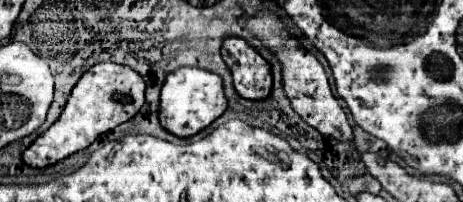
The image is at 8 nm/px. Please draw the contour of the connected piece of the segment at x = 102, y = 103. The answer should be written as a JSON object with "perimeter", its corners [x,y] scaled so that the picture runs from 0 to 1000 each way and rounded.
{"perimeter":[[[212,312],[199,342],[190,342],[173,401],[164,411],[164,431],[151,460],[151,490],[134,550],[134,569],[125,579],[125,599],[117,619],[108,619],[108,639],[99,658],[91,658],[52,757],[48,757],[48,797],[60,827],[82,827],[95,837],[104,817],[117,817],[143,777],[151,777],[164,748],[186,738],[194,708],[203,708],[203,688],[220,658],[242,649],[246,629],[255,629],[259,609],[281,599],[302,530],[311,520],[311,391],[268,332],[268,322],[251,322],[251,312]]]}

